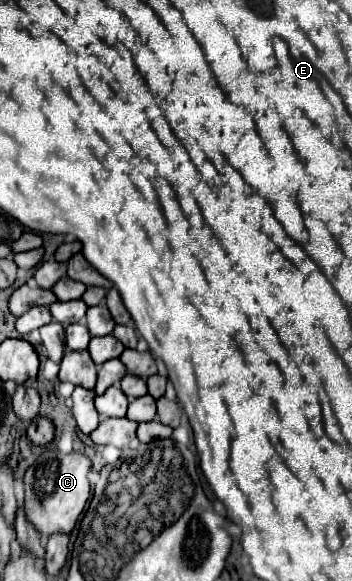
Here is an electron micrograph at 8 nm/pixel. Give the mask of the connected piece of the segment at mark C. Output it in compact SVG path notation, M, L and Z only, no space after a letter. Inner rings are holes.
M44 450L44 454L26 470L24 510L28 522L40 532L42 542L52 534L70 534L74 530L76 520L90 498L88 470L90 460L84 454L60 454L56 450Z

